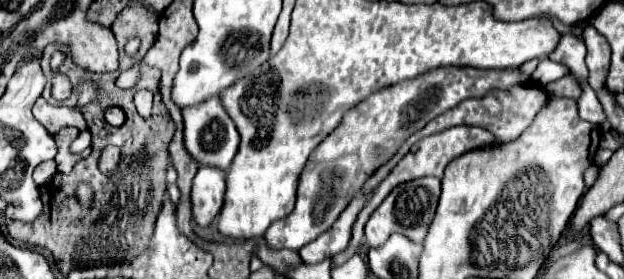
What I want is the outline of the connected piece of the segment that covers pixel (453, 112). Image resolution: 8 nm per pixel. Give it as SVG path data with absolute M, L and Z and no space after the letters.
M535 79L535 89L513 89L511 95L505 95L505 93L489 93L489 95L485 97L485 101L463 101L463 105L457 105L455 109L449 109L447 113L435 117L435 119L430 121L423 129L419 130L417 135L411 135L411 137L401 145L401 149L395 153L395 157L389 159L385 165L381 165L381 167L371 175L371 179L367 179L367 183L365 183L363 189L357 193L357 197L363 197L365 193L373 193L375 187L389 175L389 171L409 153L411 145L415 145L419 139L429 137L429 135L435 135L435 133L441 133L441 131L445 131L445 129L449 129L449 127L453 127L453 125L463 125L463 123L465 123L465 125L481 125L481 127L489 129L501 143L509 143L509 141L515 141L515 139L533 123L535 115L541 111L541 107L545 105L545 101L547 101L547 93L545 93L545 89L539 85L537 79Z

